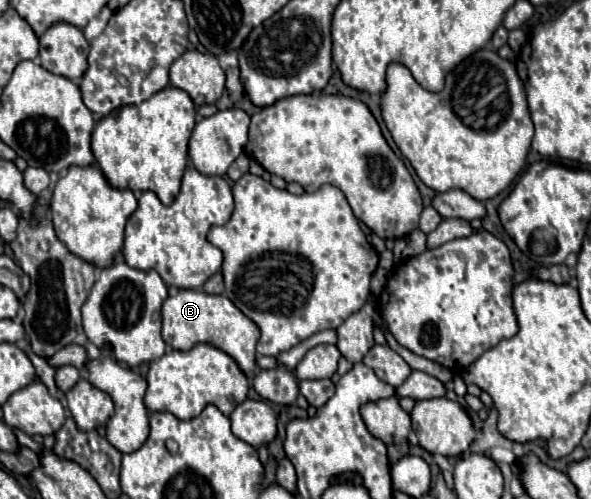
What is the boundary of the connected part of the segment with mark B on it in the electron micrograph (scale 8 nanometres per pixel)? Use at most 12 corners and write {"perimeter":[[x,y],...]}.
{"perimeter":[[179,289],[163,303],[163,341],[209,343],[257,371],[259,327],[225,295]]}

